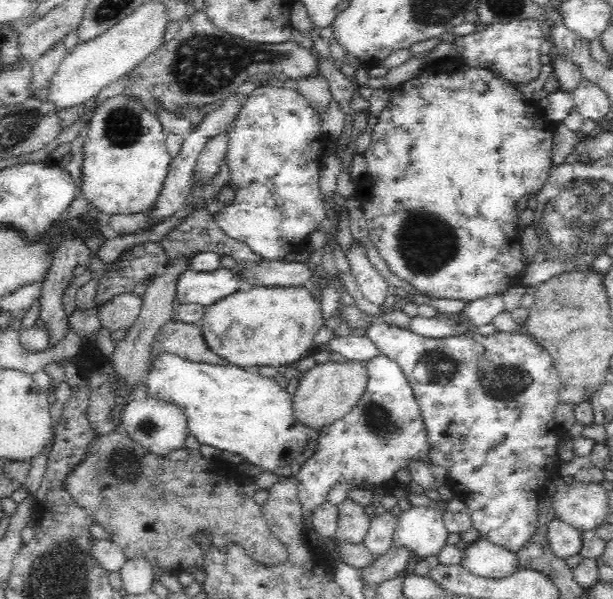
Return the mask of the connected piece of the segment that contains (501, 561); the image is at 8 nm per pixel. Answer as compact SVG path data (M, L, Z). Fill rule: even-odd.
M485 538L464 548L461 564L483 579L511 579L522 569L517 551L493 544Z

